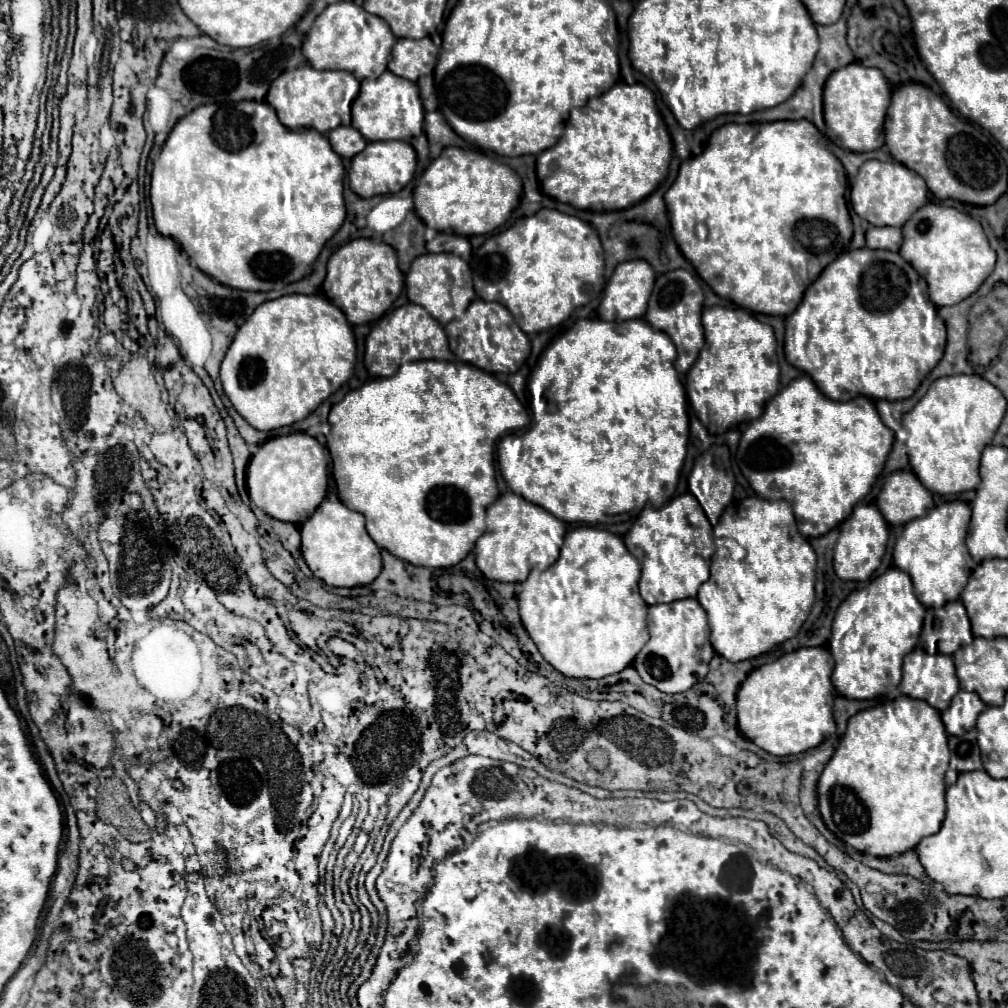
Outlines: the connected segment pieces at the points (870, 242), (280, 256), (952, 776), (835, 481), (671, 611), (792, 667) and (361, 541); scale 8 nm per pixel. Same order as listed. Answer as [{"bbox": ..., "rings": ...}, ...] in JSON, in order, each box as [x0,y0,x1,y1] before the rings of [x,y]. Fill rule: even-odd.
[{"bbox":[866,228,902,252],"rings":[[[870,228],[866,232],[866,246],[868,248],[882,248],[882,250],[892,250],[892,252],[898,252],[902,244],[902,230],[900,228]]]},{"bbox":[150,100,346,292],"rings":[[[242,100],[236,104],[204,104],[204,106],[194,108],[184,118],[180,118],[174,130],[170,132],[158,160],[154,162],[152,184],[150,184],[154,222],[162,236],[174,238],[182,246],[182,250],[188,254],[190,262],[198,266],[204,274],[216,278],[220,284],[226,284],[238,290],[264,290],[264,292],[280,284],[296,282],[310,272],[322,246],[336,234],[336,230],[344,222],[346,208],[344,208],[342,192],[344,192],[344,164],[342,164],[342,158],[336,156],[336,152],[332,152],[328,138],[316,132],[314,128],[288,130],[286,126],[280,124],[276,110],[268,102],[254,102],[254,100]]]},{"bbox":[945,730,982,786],"rings":[[[976,730],[966,732],[962,738],[950,736],[948,746],[950,746],[950,752],[952,752],[952,758],[950,758],[950,768],[945,774],[946,786],[951,786],[952,782],[957,780],[960,772],[982,768],[980,750],[976,746]]]},{"bbox":[736,376,894,538],"rings":[[[800,376],[780,390],[768,404],[764,404],[762,416],[748,424],[738,446],[736,462],[758,496],[788,500],[800,534],[812,538],[826,534],[850,516],[852,508],[870,492],[882,472],[892,442],[894,434],[884,426],[870,398],[860,396],[850,402],[834,402],[826,398],[808,376]]]},{"bbox":[632,598,714,692],"rings":[[[694,598],[676,600],[672,604],[648,606],[648,634],[650,640],[636,654],[632,666],[638,670],[646,684],[652,684],[660,692],[686,692],[708,674],[708,664],[714,656],[710,646],[710,626],[704,608]]]},{"bbox":[738,648,834,756],"rings":[[[800,648],[796,652],[784,654],[772,664],[764,664],[748,674],[744,684],[738,690],[738,726],[746,738],[750,738],[754,744],[758,744],[762,750],[770,752],[772,756],[788,756],[788,754],[800,754],[814,746],[818,746],[826,736],[834,734],[834,684],[830,680],[834,668],[832,654],[828,648]]]},{"bbox":[300,500,382,586],"rings":[[[324,500],[300,526],[302,556],[312,574],[330,586],[366,586],[382,572],[382,556],[364,528],[364,516],[346,508],[340,500]]]}]

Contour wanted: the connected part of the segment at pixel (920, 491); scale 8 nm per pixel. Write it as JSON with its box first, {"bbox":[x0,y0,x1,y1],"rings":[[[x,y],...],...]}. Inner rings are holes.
{"bbox":[876,470,934,526],"rings":[[[896,470],[886,480],[876,498],[876,506],[888,524],[900,526],[908,520],[926,516],[934,506],[932,492],[916,480],[916,474],[910,470]]]}

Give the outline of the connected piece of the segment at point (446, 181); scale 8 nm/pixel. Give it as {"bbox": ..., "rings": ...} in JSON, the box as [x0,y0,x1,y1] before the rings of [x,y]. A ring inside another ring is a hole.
{"bbox":[414,146,522,236],"rings":[[[450,146],[420,176],[414,188],[414,210],[428,228],[438,232],[454,230],[460,236],[488,234],[510,218],[510,212],[520,202],[520,194],[522,180],[510,166],[482,152]]]}

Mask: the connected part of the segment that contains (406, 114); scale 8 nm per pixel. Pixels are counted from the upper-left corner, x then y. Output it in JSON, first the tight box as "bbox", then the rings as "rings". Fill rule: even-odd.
{"bbox":[352,72,424,140],"rings":[[[384,72],[376,80],[362,80],[360,94],[352,102],[352,126],[368,140],[410,140],[422,134],[424,108],[418,86],[392,72]]]}

